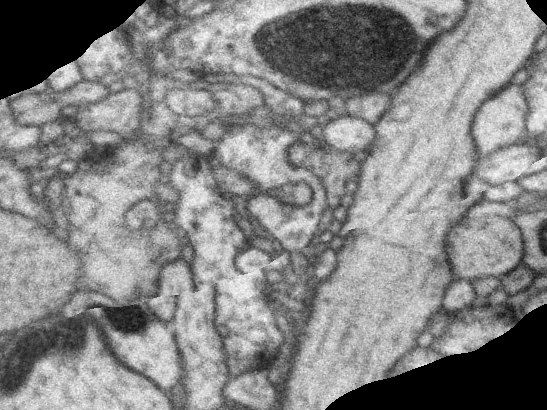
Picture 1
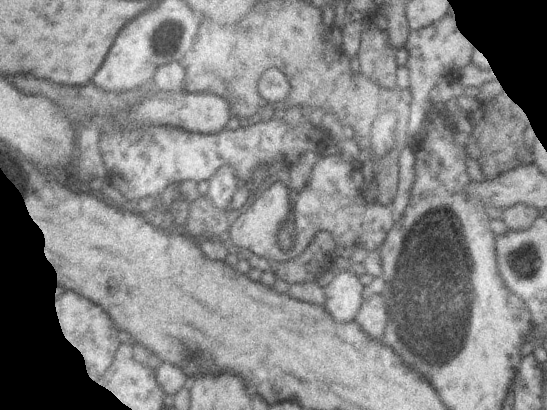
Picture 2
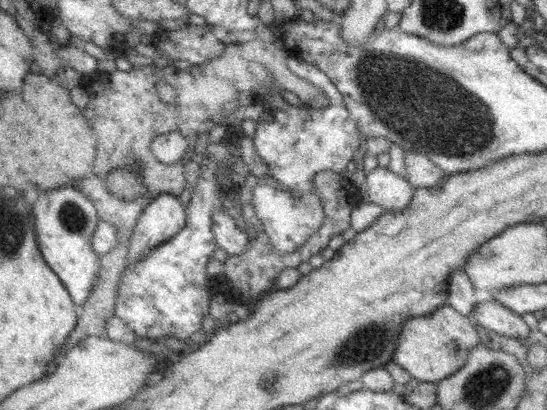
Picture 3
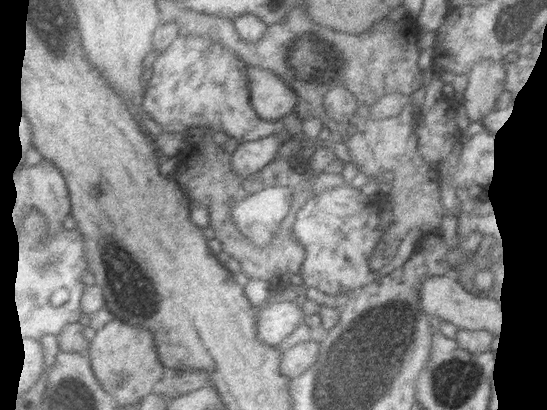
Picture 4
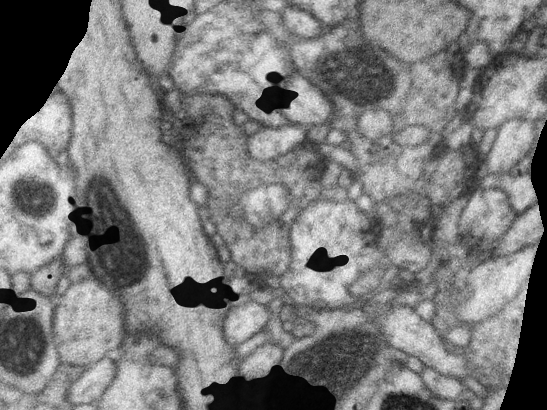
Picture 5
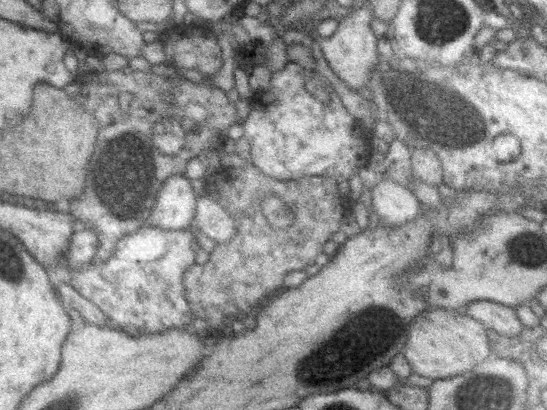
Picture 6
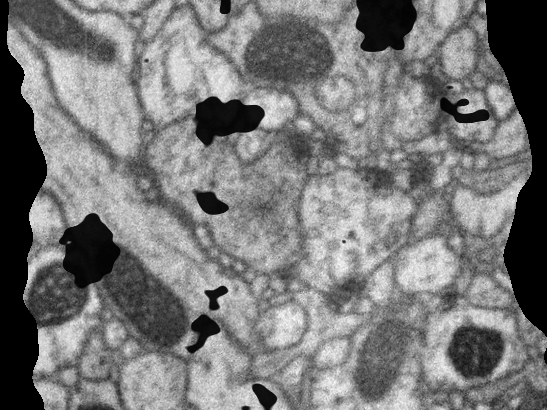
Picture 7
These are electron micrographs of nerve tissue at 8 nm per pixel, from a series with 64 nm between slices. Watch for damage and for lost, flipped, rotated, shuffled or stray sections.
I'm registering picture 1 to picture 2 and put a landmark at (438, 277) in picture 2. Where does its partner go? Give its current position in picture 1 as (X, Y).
(329, 41)

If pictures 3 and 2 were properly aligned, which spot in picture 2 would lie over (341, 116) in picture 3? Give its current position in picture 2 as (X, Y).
(384, 222)

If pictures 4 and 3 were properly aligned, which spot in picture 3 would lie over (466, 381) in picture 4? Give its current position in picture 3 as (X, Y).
(437, 2)

